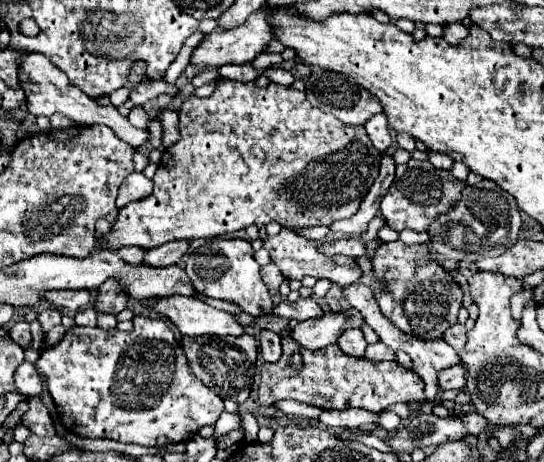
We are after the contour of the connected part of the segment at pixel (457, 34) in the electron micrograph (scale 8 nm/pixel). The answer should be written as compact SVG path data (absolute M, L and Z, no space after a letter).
M457 23L457 25L447 25L445 27L445 35L443 35L447 41L453 41L453 43L457 43L457 41L461 41L461 39L465 39L467 37L467 29L461 25L461 23Z

